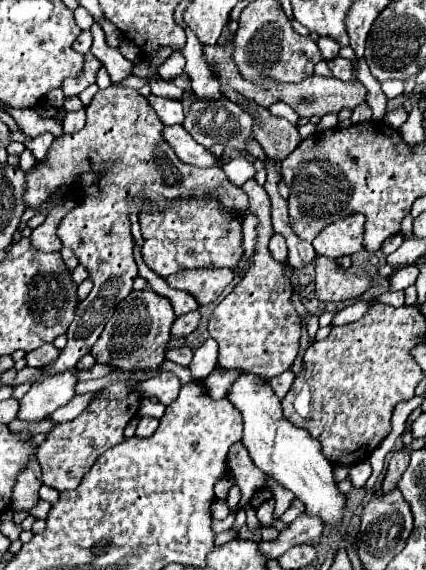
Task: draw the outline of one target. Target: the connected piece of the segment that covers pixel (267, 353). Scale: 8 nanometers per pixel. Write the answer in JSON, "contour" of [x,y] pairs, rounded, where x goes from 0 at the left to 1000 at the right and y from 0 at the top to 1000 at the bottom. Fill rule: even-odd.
{"contour":[[[596,314],[577,318],[568,332],[587,349],[587,370],[606,381],[606,437],[596,447],[596,465],[582,472],[573,489],[502,542],[488,581],[512,602],[516,637],[531,647],[573,647],[620,665],[638,665],[681,647],[685,633],[695,630],[709,567],[683,532],[681,496],[667,486],[653,486],[653,479],[667,479],[667,468],[629,444],[629,423],[643,412],[634,388],[634,349],[620,328],[610,328]]]}

